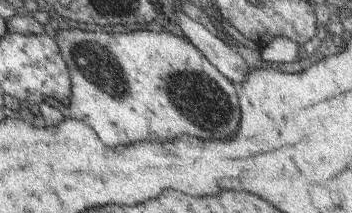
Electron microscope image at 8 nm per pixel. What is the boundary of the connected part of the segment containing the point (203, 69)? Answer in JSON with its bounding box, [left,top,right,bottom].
[45,29,240,147]

